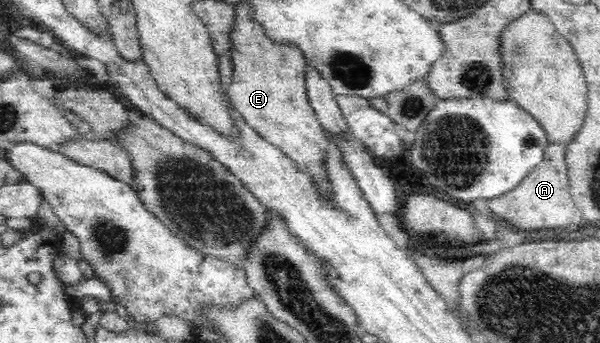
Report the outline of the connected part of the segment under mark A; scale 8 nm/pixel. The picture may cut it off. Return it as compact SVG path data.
M550 143L545 151L544 160L528 174L528 177L516 188L504 195L490 199L488 205L494 215L506 218L520 226L522 230L542 230L542 228L560 228L570 224L584 224L580 210L576 208L569 192L569 179L564 144Z

